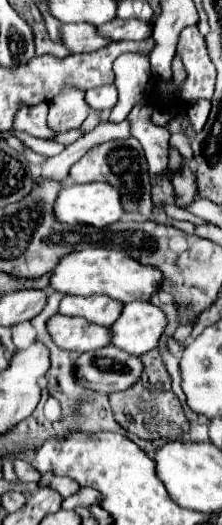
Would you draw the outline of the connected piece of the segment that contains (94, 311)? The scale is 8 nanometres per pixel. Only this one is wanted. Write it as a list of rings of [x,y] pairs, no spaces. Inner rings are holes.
[[[65,295],[59,313],[61,315],[73,315],[73,317],[85,317],[87,321],[109,327],[115,323],[123,309],[123,303],[107,297],[107,295],[89,295],[89,297],[75,297],[75,295]]]

